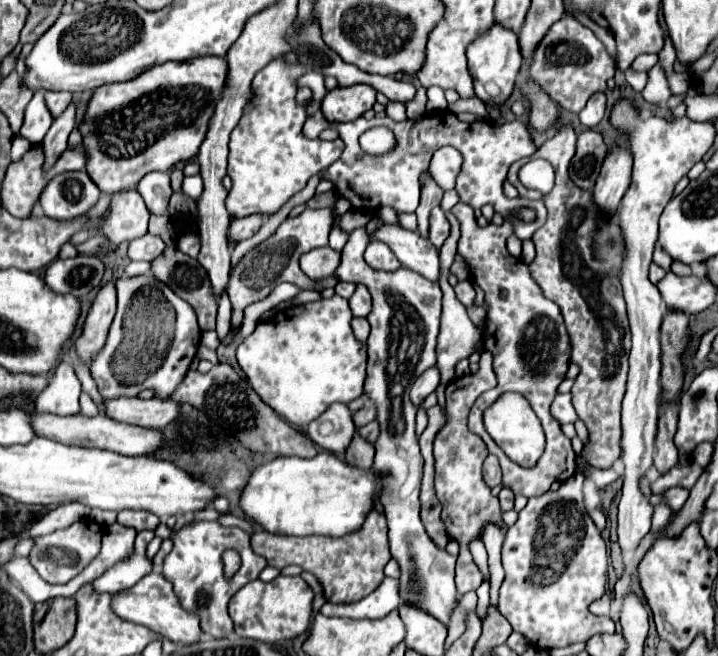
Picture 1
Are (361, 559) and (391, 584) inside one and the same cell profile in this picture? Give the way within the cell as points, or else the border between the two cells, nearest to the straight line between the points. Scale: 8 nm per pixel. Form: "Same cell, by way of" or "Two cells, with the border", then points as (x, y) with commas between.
Two cells, with the border (336, 603), (353, 604), (363, 600), (368, 594), (376, 590), (385, 577)

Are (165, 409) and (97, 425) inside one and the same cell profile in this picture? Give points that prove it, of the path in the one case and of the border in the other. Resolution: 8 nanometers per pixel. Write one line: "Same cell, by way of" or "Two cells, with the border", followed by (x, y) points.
Two cells, with the border (102, 412), (104, 416), (124, 424), (133, 424), (134, 426), (159, 430)

